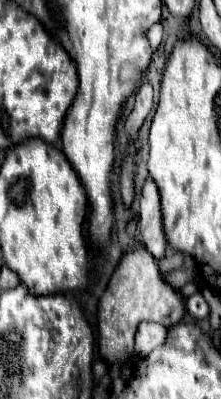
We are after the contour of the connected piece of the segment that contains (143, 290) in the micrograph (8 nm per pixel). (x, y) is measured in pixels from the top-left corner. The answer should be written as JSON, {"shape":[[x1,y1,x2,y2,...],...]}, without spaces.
{"shape":[[145,246,133,248,123,254,121,266,113,272,109,286,99,302,99,348,109,364,125,362,133,358,133,338,139,322,157,322,165,328,183,320,185,298,173,286,169,286,159,270,159,262,147,254]]}

